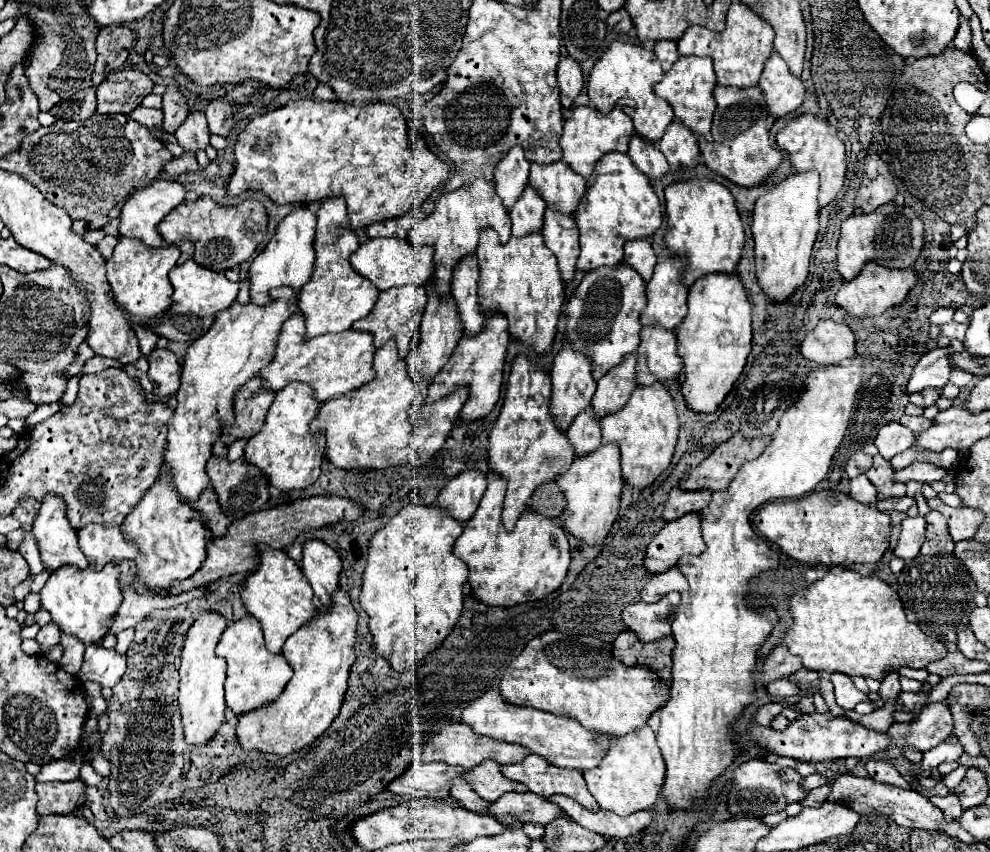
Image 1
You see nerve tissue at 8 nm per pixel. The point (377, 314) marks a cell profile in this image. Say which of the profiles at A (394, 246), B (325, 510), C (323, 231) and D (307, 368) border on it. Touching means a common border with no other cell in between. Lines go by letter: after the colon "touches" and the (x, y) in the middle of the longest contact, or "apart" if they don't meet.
A: touches (403, 285)
B: apart
C: touches (368, 312)
D: touches (369, 332)

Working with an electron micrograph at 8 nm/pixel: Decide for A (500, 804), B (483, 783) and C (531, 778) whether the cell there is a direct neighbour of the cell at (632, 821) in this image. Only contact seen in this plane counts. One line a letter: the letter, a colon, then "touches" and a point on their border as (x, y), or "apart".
A: touches (557, 806)
B: apart
C: touches (576, 801)

